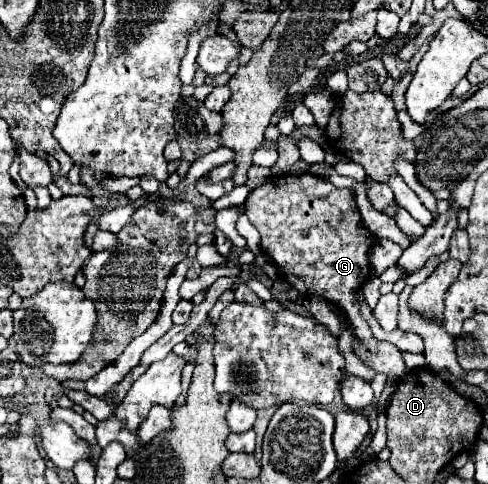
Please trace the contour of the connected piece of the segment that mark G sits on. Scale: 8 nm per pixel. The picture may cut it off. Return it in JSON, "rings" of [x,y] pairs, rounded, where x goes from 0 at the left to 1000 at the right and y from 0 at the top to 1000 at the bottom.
{"rings":[[[617,357],[617,362],[568,362],[551,366],[539,382],[523,386],[506,415],[502,415],[502,440],[510,457],[527,469],[535,481],[535,514],[547,531],[564,539],[564,548],[576,556],[580,572],[621,610],[650,610],[654,618],[678,622],[699,634],[699,643],[711,651],[715,667],[723,671],[727,692],[748,705],[752,721],[760,729],[773,729],[773,742],[756,742],[752,754],[764,758],[773,771],[789,771],[801,787],[814,787],[830,775],[834,758],[826,746],[826,729],[818,717],[793,705],[773,705],[760,692],[756,671],[736,647],[736,626],[727,597],[736,597],[756,576],[756,514],[764,506],[764,486],[744,469],[736,440],[723,436],[723,407],[715,390],[691,390],[670,370]]]}

